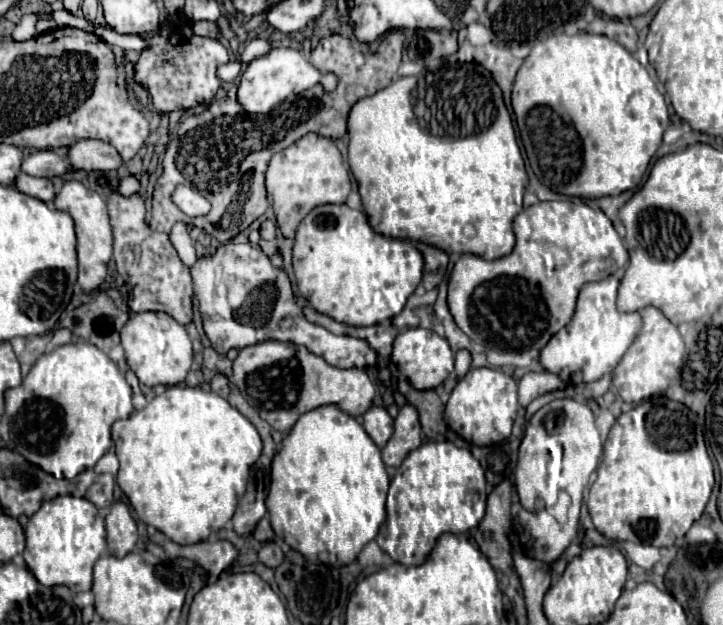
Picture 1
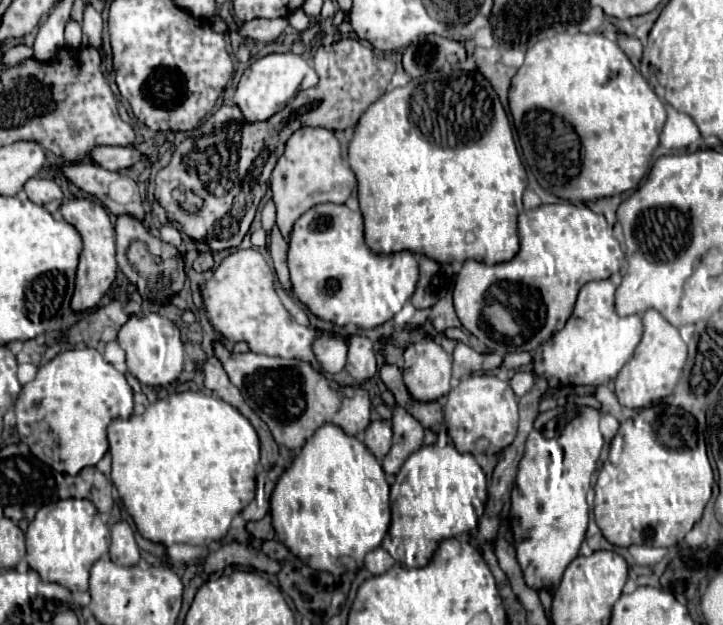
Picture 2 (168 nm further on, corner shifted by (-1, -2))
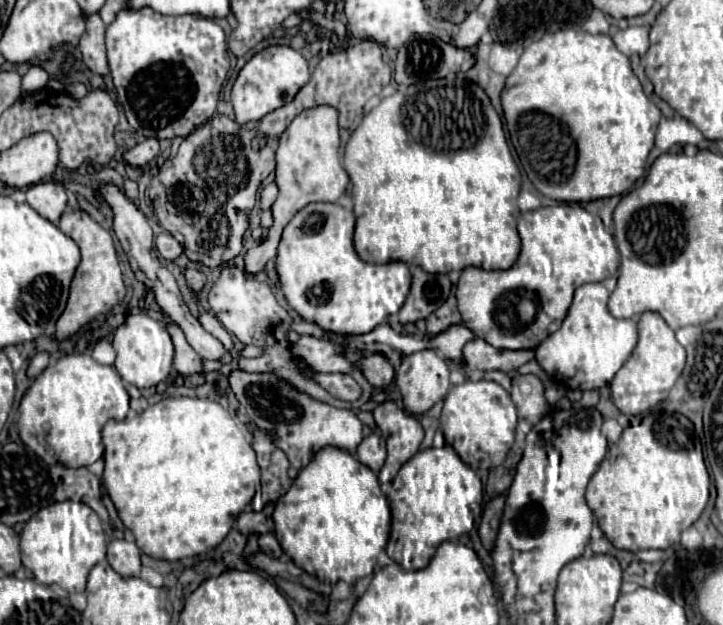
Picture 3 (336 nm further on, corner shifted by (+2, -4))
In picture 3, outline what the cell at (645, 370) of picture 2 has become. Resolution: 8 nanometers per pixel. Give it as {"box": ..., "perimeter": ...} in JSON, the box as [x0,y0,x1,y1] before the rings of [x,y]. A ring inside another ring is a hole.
{"box":[610,310,686,414],"perimeter":[[[646,310],[640,316],[638,322],[640,338],[638,344],[632,352],[632,356],[624,362],[624,366],[616,372],[616,376],[610,382],[612,390],[612,402],[616,408],[624,414],[642,414],[652,410],[656,404],[668,398],[670,388],[676,384],[678,376],[684,370],[686,364],[686,350],[684,346],[676,340],[674,330],[664,322],[664,318],[652,310]]]}

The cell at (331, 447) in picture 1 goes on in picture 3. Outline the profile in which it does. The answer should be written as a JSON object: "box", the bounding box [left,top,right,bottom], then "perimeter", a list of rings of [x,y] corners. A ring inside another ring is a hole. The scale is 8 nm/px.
{"box":[272,448,390,584],"perimeter":[[[322,448],[322,452],[318,452],[306,468],[302,468],[292,488],[276,502],[272,518],[274,534],[282,550],[296,566],[328,584],[336,584],[338,580],[354,584],[372,574],[376,558],[386,548],[390,536],[390,506],[380,490],[378,476],[370,472],[370,468],[362,466],[354,454],[342,452],[340,448]]]}

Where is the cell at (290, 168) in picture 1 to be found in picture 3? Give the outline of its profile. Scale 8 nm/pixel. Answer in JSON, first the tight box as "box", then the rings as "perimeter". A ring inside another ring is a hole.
{"box":[244,104,350,276],"perimeter":[[[324,104],[296,116],[286,128],[286,132],[280,136],[280,146],[276,150],[276,184],[280,188],[280,194],[272,206],[274,224],[268,230],[266,238],[244,254],[246,274],[250,276],[260,274],[266,262],[270,258],[276,258],[276,248],[278,248],[282,230],[298,210],[302,210],[310,202],[336,202],[346,192],[350,178],[338,158],[338,148],[340,148],[338,130],[340,130],[338,110],[334,106]]]}

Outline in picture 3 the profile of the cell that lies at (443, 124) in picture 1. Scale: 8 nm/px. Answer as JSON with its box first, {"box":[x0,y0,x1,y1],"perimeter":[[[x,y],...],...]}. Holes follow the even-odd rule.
{"box":[344,80,520,274],"perimeter":[[[432,80],[430,84],[418,82],[408,88],[400,88],[396,94],[384,98],[378,106],[374,106],[362,120],[362,124],[352,132],[346,150],[344,150],[344,170],[352,182],[352,200],[356,214],[356,230],[354,230],[354,248],[364,262],[370,264],[388,264],[388,262],[406,262],[418,264],[422,270],[430,274],[448,274],[452,270],[462,270],[466,266],[478,266],[484,270],[506,270],[510,268],[520,254],[520,236],[516,230],[518,206],[516,198],[520,192],[520,172],[510,154],[502,120],[490,104],[486,92],[474,82],[450,82],[450,80]]]}

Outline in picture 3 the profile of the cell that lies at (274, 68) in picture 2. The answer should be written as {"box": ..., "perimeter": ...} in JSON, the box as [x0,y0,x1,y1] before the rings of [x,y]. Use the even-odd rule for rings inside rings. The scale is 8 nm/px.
{"box":[232,46,310,122],"perimeter":[[[268,46],[254,54],[246,66],[240,70],[232,86],[232,106],[236,112],[236,122],[256,122],[268,112],[288,104],[298,90],[310,80],[310,70],[306,58],[290,46]]]}

